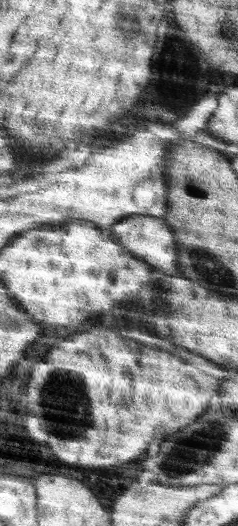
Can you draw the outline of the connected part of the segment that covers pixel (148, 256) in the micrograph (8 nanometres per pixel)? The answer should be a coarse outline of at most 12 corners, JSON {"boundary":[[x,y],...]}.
{"boundary":[[128,216],[109,233],[136,258],[176,269],[163,218]]}

